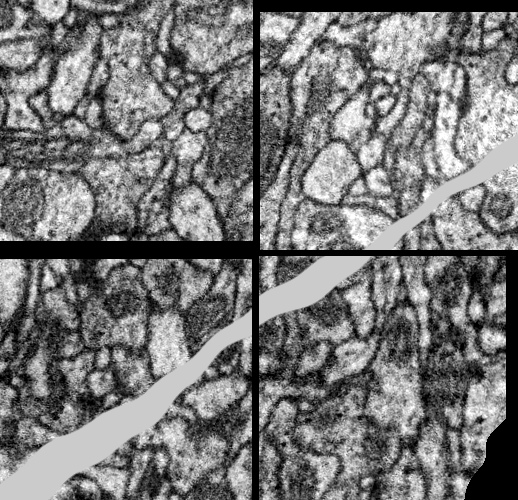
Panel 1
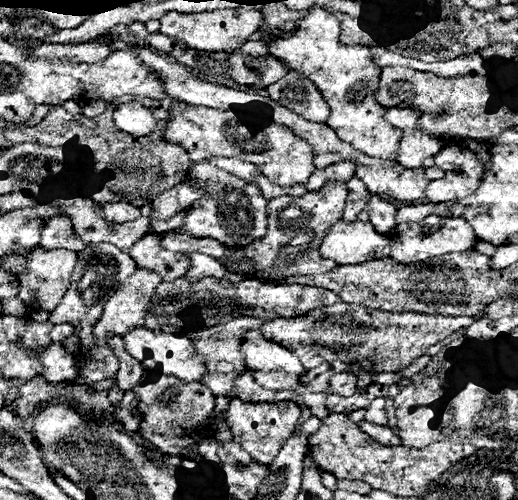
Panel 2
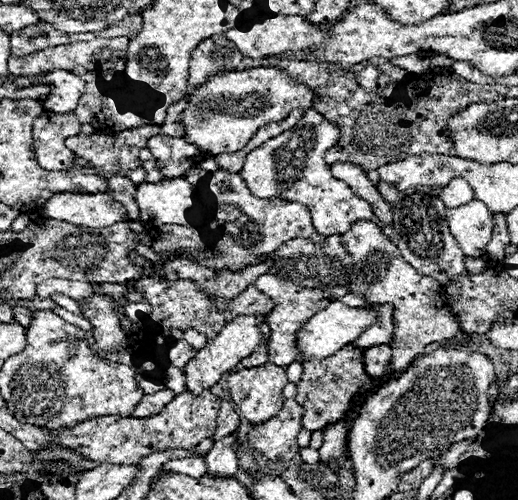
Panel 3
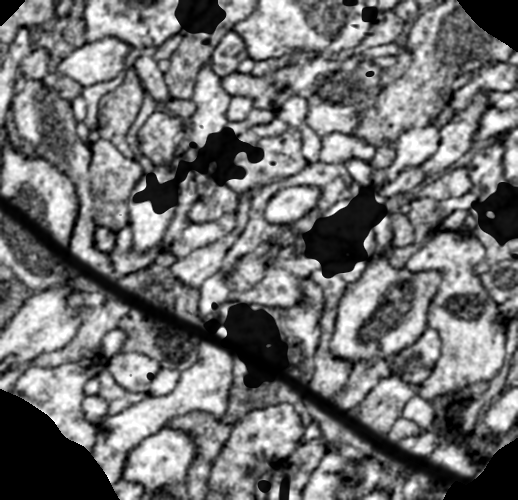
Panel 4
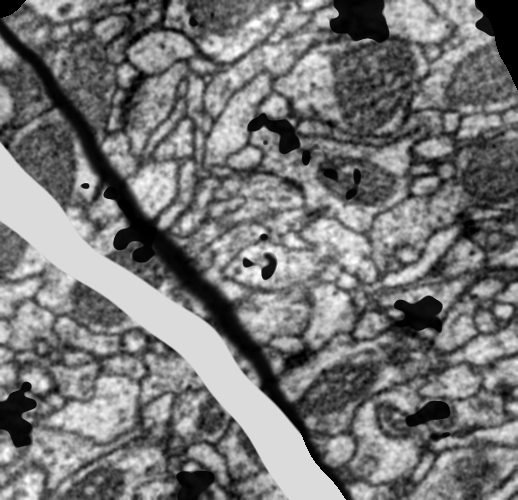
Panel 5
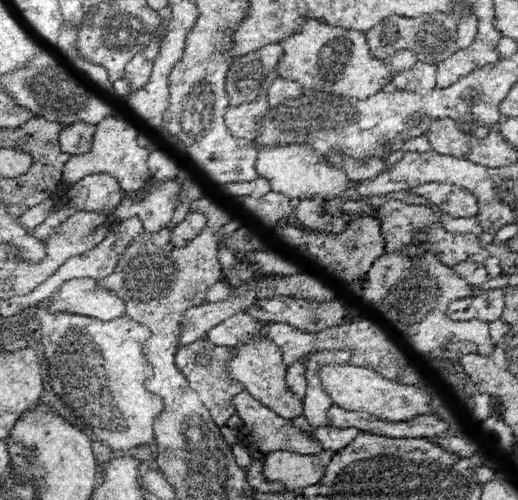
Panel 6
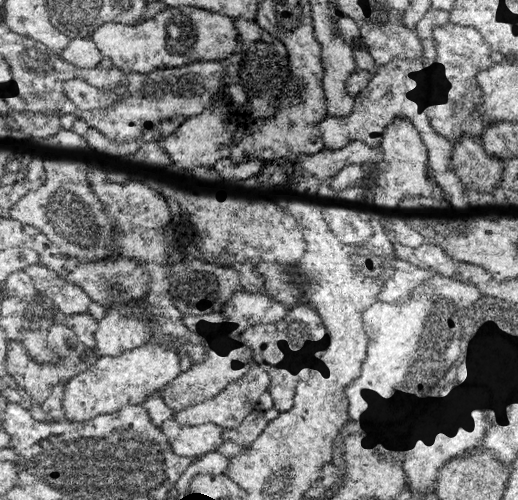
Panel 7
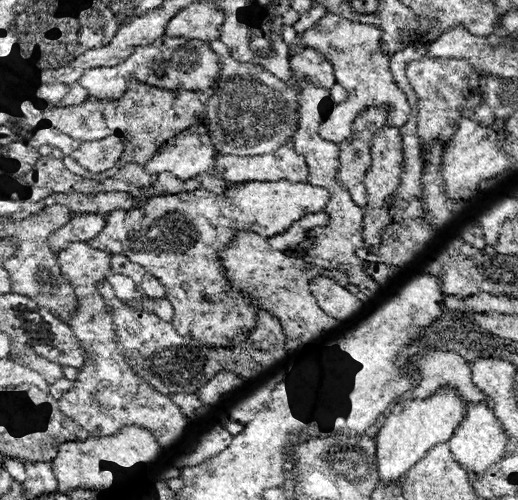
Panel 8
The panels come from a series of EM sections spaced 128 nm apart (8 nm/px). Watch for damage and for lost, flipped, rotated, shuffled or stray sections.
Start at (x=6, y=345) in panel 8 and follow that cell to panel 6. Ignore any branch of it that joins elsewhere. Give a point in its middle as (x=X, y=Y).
(x=402, y=312)

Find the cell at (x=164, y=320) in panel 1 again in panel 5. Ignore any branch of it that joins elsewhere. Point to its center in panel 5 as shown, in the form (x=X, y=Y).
(x=143, y=196)

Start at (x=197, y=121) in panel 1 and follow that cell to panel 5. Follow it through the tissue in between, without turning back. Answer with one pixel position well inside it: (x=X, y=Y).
(x=248, y=157)

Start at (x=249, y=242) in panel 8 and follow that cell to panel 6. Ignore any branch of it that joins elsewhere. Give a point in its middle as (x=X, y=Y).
(x=158, y=284)

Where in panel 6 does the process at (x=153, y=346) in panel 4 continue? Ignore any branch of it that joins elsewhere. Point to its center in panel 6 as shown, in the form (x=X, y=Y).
(x=99, y=192)

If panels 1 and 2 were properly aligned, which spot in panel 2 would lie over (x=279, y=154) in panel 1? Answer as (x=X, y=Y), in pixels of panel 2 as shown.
(x=361, y=302)

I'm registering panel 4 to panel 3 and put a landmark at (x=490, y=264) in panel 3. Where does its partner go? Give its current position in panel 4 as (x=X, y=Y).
(x=94, y=357)

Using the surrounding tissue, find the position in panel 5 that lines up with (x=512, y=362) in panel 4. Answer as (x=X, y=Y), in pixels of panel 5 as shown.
(x=420, y=487)

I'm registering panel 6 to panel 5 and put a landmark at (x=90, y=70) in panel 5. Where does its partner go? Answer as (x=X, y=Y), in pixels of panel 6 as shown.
(x=218, y=485)

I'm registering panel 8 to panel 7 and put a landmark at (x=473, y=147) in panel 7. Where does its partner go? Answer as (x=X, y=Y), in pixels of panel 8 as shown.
(x=466, y=186)

